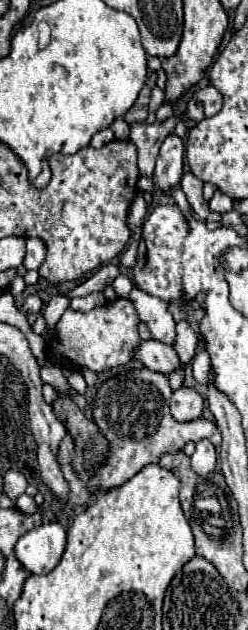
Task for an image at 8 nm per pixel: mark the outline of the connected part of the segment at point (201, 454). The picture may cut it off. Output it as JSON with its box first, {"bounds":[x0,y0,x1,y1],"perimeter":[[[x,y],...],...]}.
{"bounds":[192,440,216,476],"perimeter":[[[200,440],[196,444],[196,452],[192,454],[192,470],[198,476],[208,476],[216,466],[216,450],[208,440]]]}

